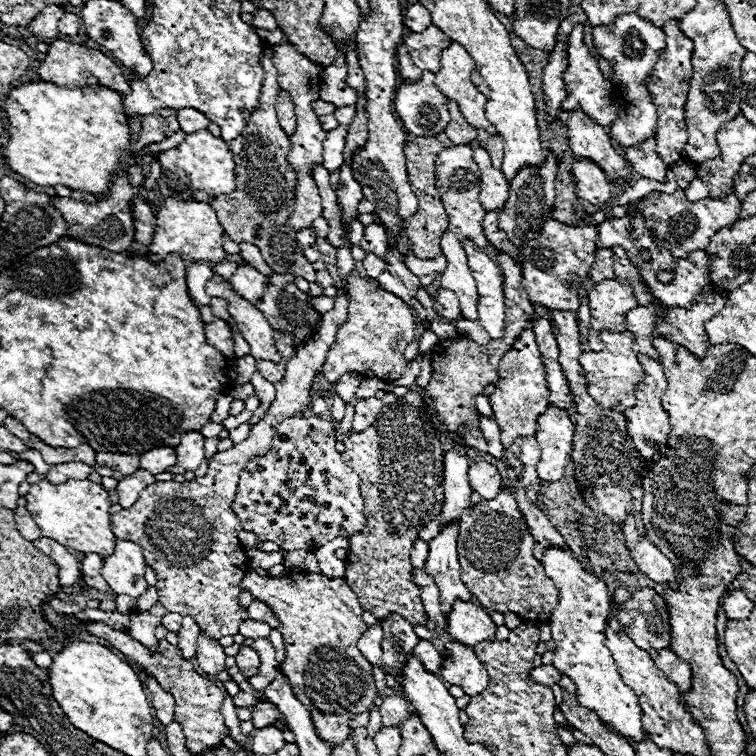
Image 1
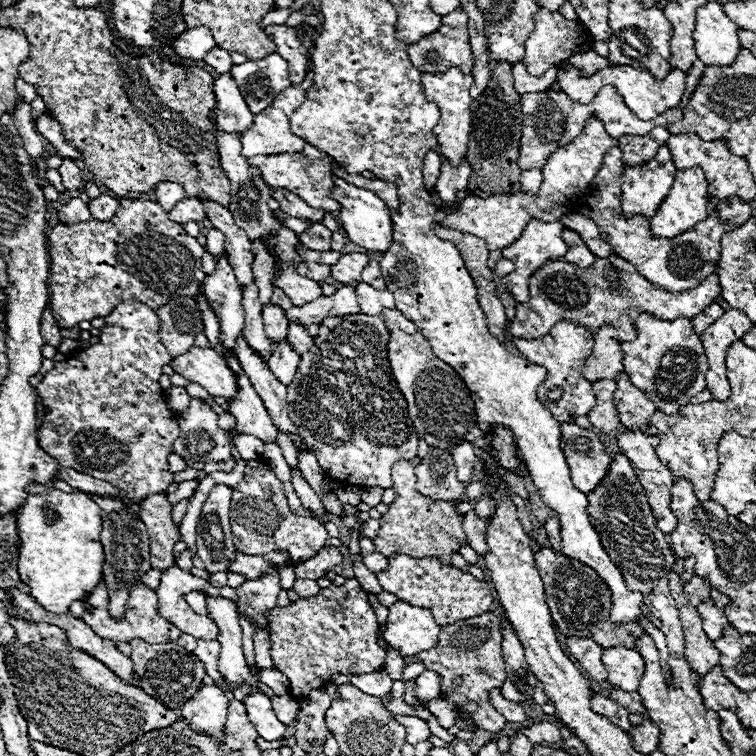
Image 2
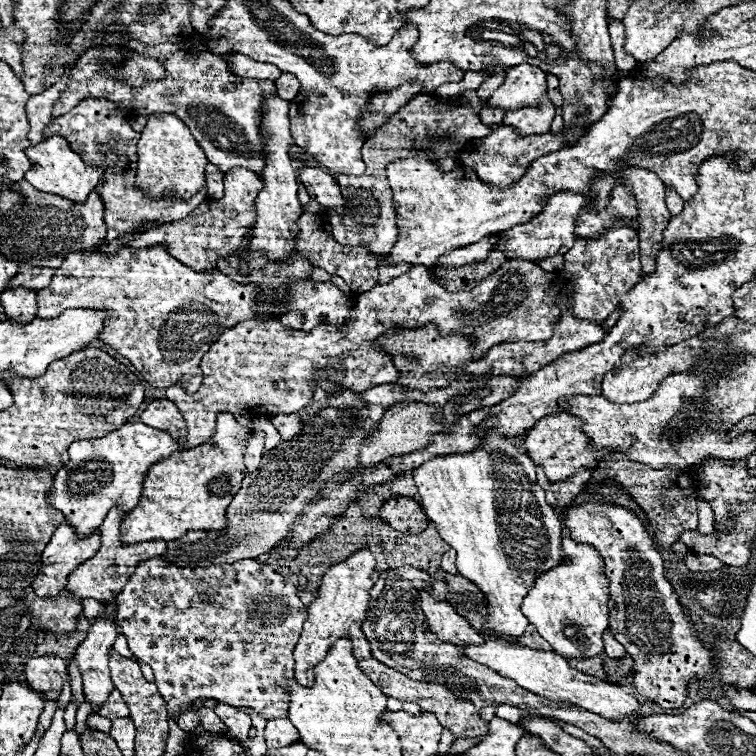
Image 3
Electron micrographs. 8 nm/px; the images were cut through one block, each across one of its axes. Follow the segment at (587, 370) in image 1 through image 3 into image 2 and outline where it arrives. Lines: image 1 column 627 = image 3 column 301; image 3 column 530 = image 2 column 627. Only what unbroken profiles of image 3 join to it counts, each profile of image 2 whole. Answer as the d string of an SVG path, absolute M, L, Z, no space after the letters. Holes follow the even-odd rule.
M620 256L598 258L590 268L580 268L562 260L548 260L528 278L528 288L530 300L516 304L516 316L506 328L512 338L542 338L558 320L572 320L592 334L600 326L610 324L618 331L620 341L630 342L636 337L635 321L638 314L650 312L668 320L680 316L694 318L720 296L720 282L716 274L710 274L692 290L672 294L654 288L630 262Z

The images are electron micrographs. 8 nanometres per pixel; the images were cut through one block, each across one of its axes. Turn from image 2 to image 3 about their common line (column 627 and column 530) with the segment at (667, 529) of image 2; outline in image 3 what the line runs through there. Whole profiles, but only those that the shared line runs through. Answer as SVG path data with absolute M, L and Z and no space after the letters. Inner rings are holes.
M558 412L558 414L550 414L546 418L542 418L528 434L526 434L526 440L524 440L524 446L526 448L526 454L530 454L530 458L534 458L536 464L544 466L546 470L546 476L552 480L552 482L558 482L558 480L566 480L568 476L576 474L578 468L582 466L598 466L604 456L610 456L612 450L610 448L596 448L592 444L592 440L580 430L582 422L568 414L568 412Z

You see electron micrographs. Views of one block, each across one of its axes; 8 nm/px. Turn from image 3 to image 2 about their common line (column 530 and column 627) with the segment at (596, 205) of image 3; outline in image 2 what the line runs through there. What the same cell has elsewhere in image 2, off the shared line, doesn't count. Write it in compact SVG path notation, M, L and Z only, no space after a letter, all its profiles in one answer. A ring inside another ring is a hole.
M614 146L612 150L604 154L600 174L596 174L596 178L592 180L592 186L588 186L588 192L580 198L580 202L576 202L574 210L590 218L598 226L606 242L614 246L614 252L620 258L632 262L636 270L640 270L640 274L644 274L644 278L648 278L648 282L652 282L654 286L660 286L672 292L696 288L704 278L708 278L716 270L722 234L743 225L752 216L752 206L738 196L732 196L728 200L710 198L707 204L708 218L704 222L692 226L692 230L680 236L674 236L672 240L658 238L652 234L650 220L646 216L636 214L634 218L626 218L622 214L622 208L620 208L622 170L624 170L622 152L618 146Z

